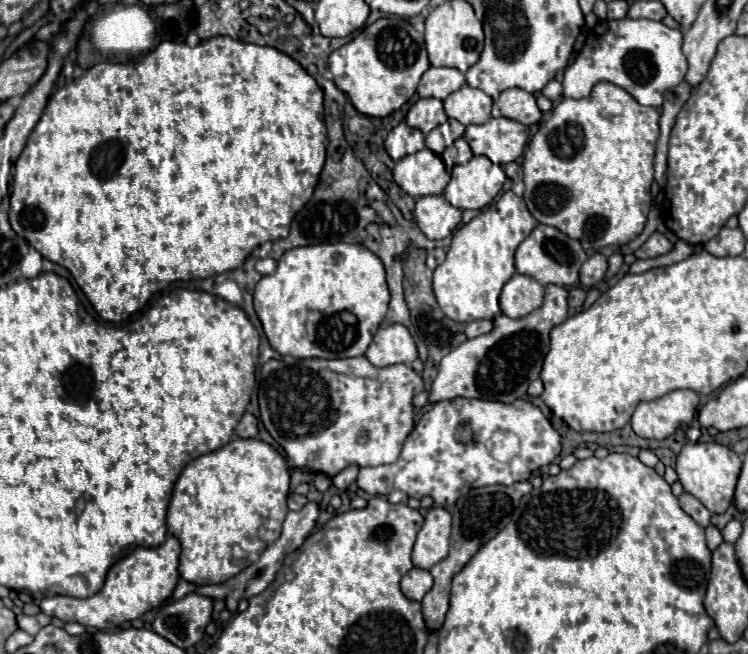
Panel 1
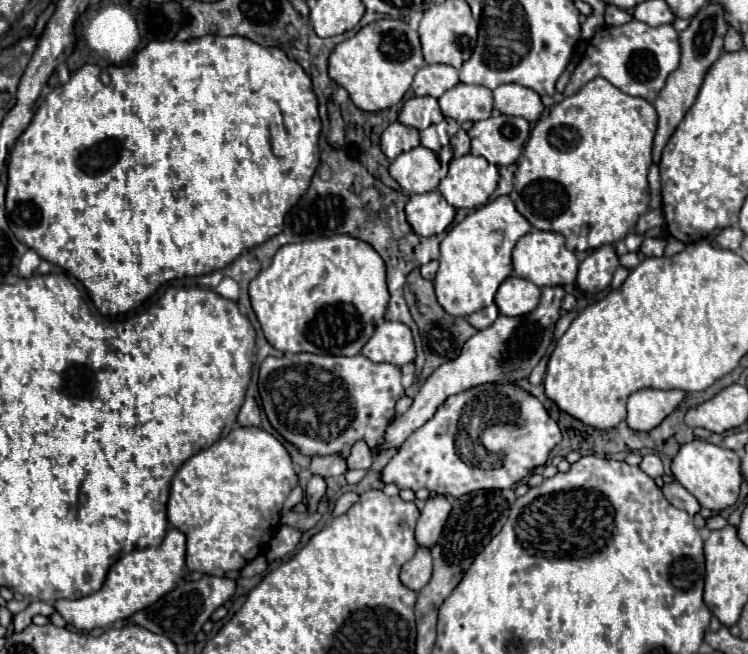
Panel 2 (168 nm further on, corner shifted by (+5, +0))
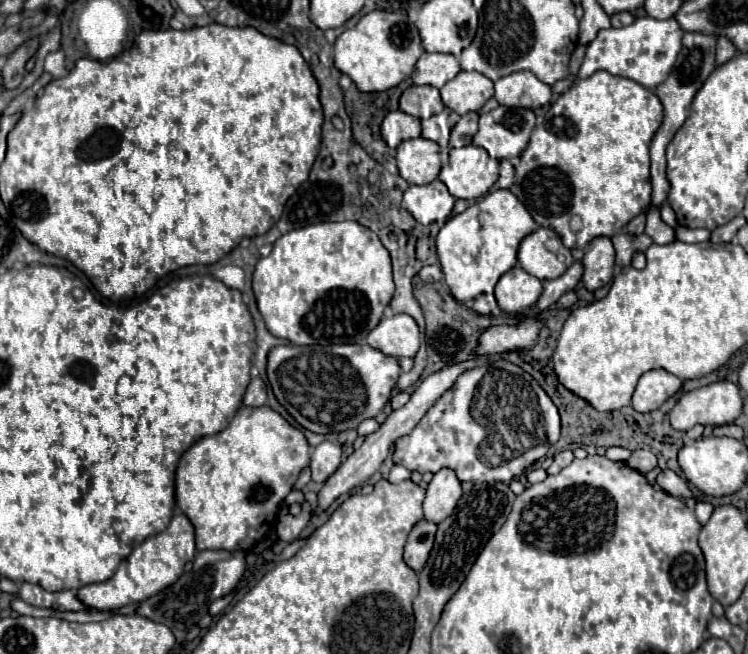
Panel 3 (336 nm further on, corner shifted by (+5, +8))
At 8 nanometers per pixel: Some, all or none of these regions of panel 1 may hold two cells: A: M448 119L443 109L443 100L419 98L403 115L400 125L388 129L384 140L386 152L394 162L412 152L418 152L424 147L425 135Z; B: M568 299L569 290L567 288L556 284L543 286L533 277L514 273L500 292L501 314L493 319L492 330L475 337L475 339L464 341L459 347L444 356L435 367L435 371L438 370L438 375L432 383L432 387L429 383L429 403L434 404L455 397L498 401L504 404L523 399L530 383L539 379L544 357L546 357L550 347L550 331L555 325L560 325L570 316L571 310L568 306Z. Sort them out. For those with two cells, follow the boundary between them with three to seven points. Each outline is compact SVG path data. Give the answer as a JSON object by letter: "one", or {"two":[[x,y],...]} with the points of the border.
{"A":{"two":[[402,120],[413,127],[424,136]]},"B":{"two":[[545,286],[542,304],[528,314],[519,318],[511,318],[506,314],[501,314]]}}

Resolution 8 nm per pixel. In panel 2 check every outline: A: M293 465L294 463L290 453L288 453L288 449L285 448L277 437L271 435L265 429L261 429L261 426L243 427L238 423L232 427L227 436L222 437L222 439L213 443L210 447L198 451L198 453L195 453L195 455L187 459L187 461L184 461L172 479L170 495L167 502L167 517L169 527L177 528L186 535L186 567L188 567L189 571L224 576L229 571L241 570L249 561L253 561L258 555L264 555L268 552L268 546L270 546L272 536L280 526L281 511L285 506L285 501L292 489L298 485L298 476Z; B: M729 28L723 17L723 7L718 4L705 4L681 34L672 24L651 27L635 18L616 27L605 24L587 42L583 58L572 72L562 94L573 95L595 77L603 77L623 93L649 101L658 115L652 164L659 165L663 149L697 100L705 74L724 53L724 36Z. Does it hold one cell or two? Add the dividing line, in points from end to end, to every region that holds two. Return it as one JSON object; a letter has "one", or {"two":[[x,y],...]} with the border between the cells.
{"A":"one","B":{"two":[[680,34],[678,65],[666,77],[653,103]]}}

